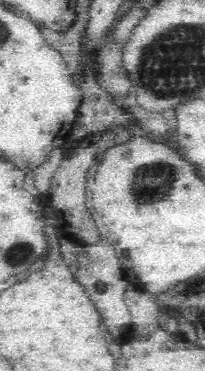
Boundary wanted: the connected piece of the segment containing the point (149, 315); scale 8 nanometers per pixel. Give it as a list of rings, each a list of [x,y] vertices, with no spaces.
[[[129,281],[125,288],[124,302],[132,317],[134,337],[147,337],[159,327],[158,317],[161,313],[155,294]]]

